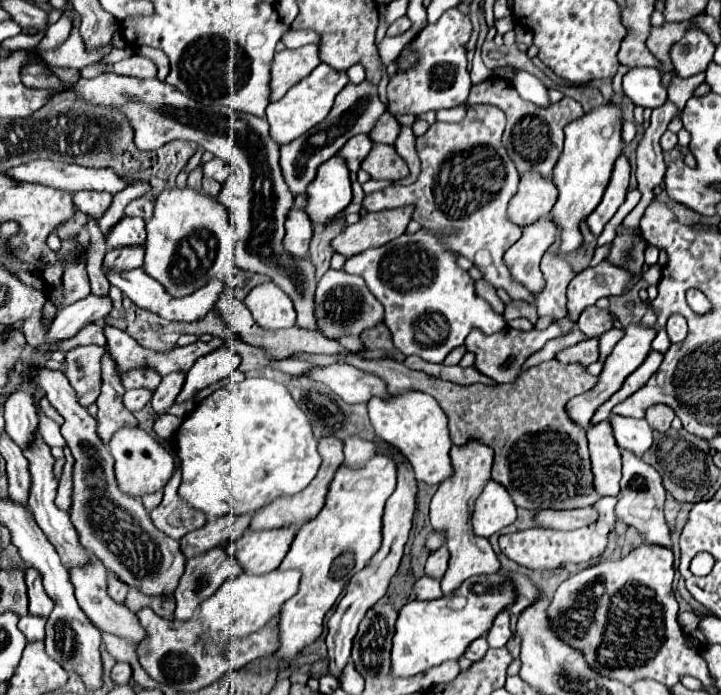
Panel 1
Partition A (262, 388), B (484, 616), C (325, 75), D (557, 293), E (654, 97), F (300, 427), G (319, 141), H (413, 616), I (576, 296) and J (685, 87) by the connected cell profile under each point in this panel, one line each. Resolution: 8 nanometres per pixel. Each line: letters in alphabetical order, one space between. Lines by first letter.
A F
B H
C
D
E
G
I
J

